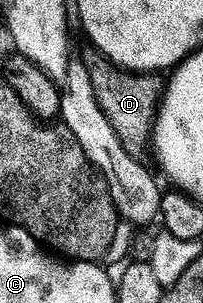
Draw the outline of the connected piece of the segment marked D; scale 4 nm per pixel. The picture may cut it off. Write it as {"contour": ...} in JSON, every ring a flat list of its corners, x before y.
{"contour":[[93,47,81,54,82,63,90,73,96,99,103,113,107,115,121,145,133,158,144,160,148,156,149,146,154,134,155,116,159,102,166,89,166,80,162,74,132,73,112,64,103,53]]}

